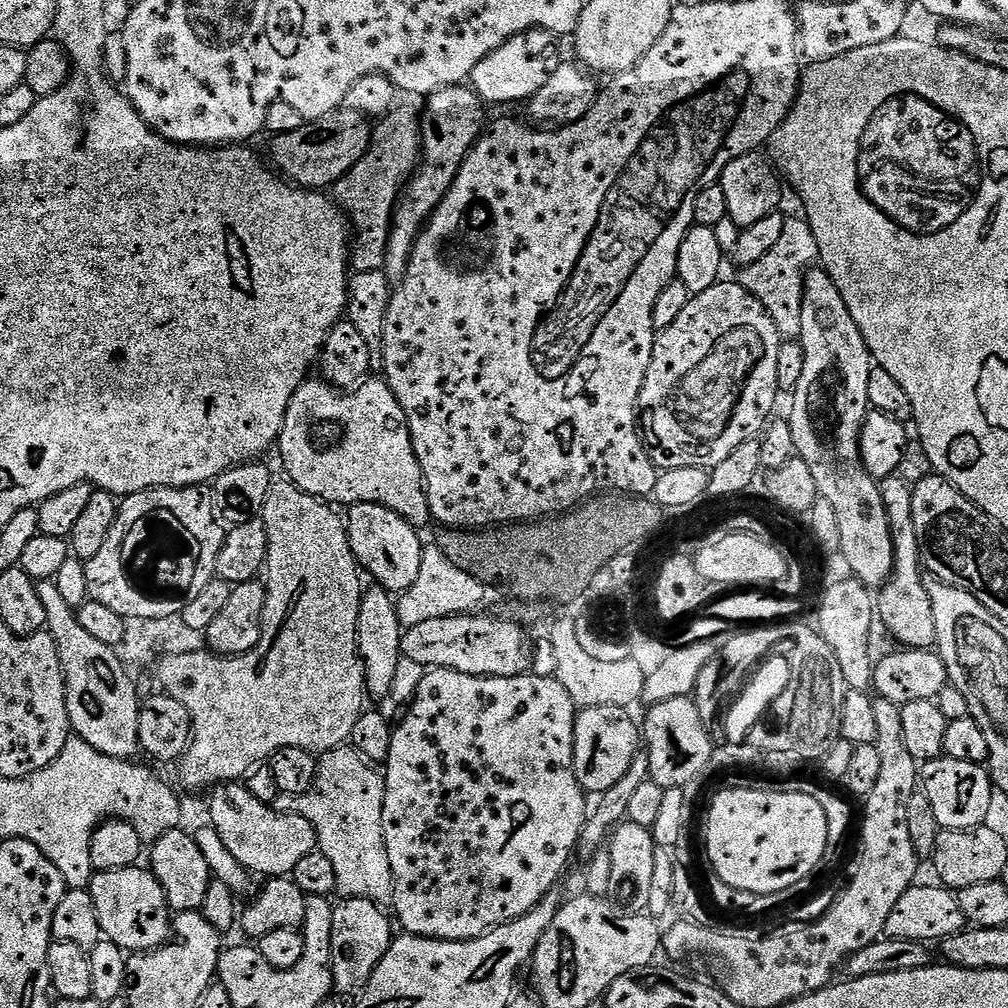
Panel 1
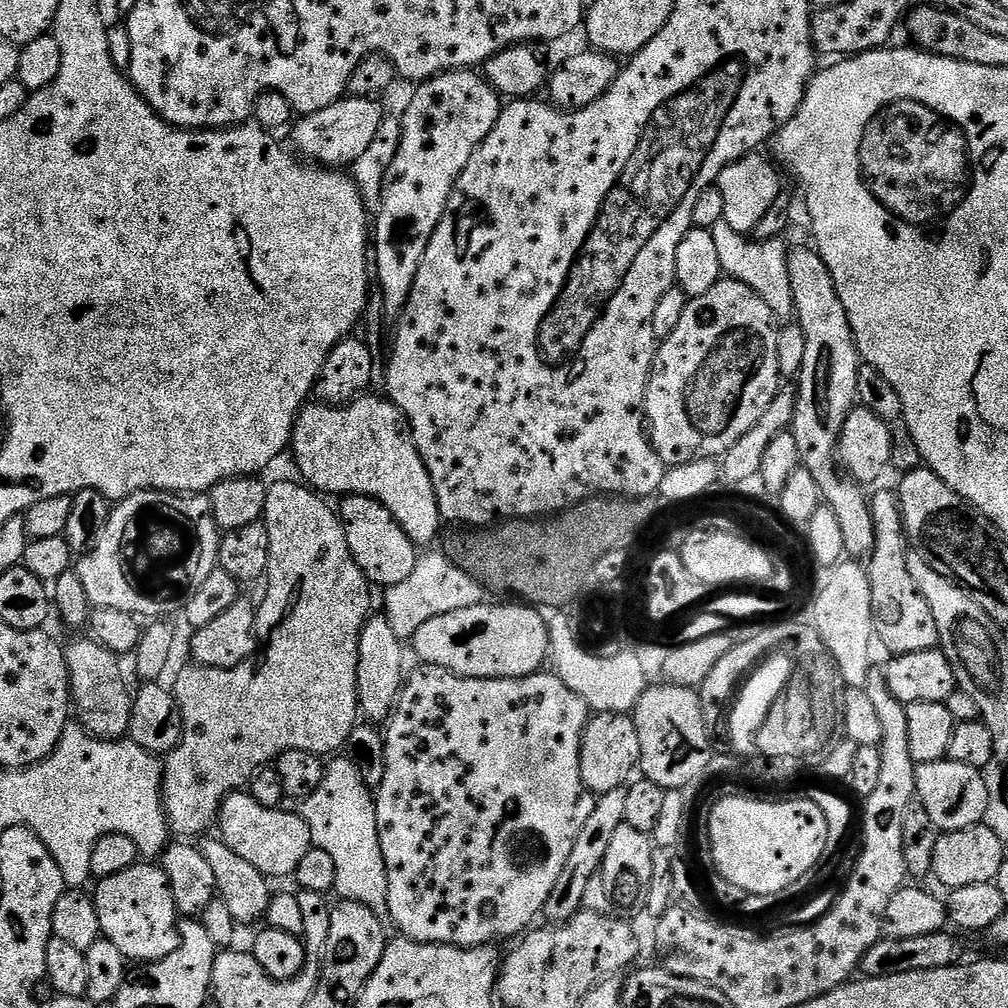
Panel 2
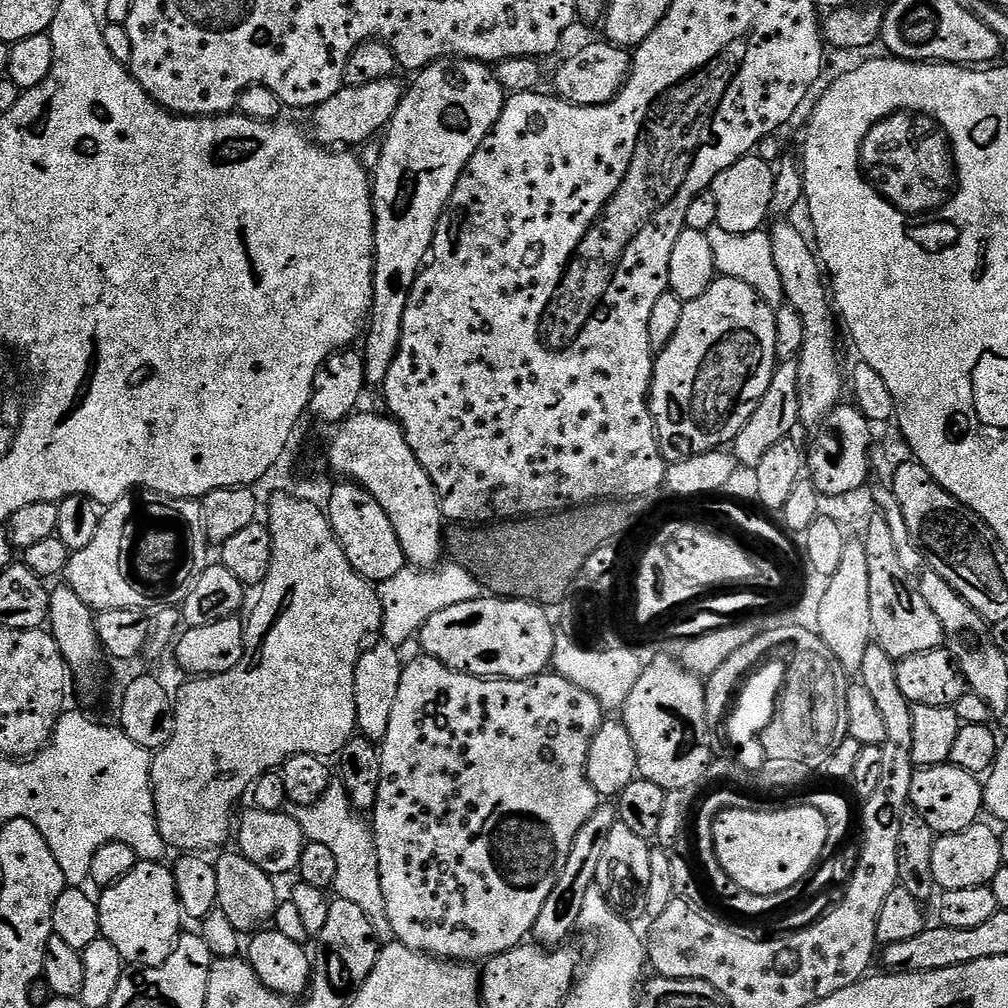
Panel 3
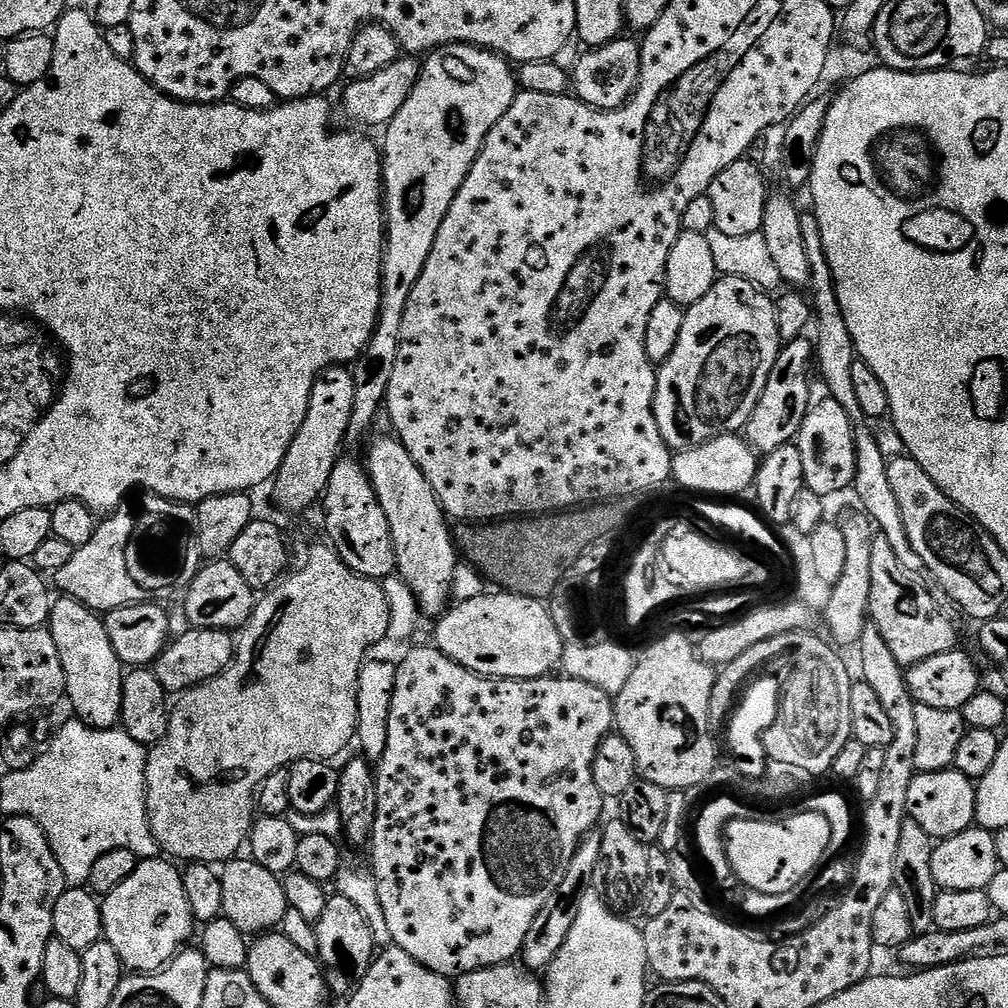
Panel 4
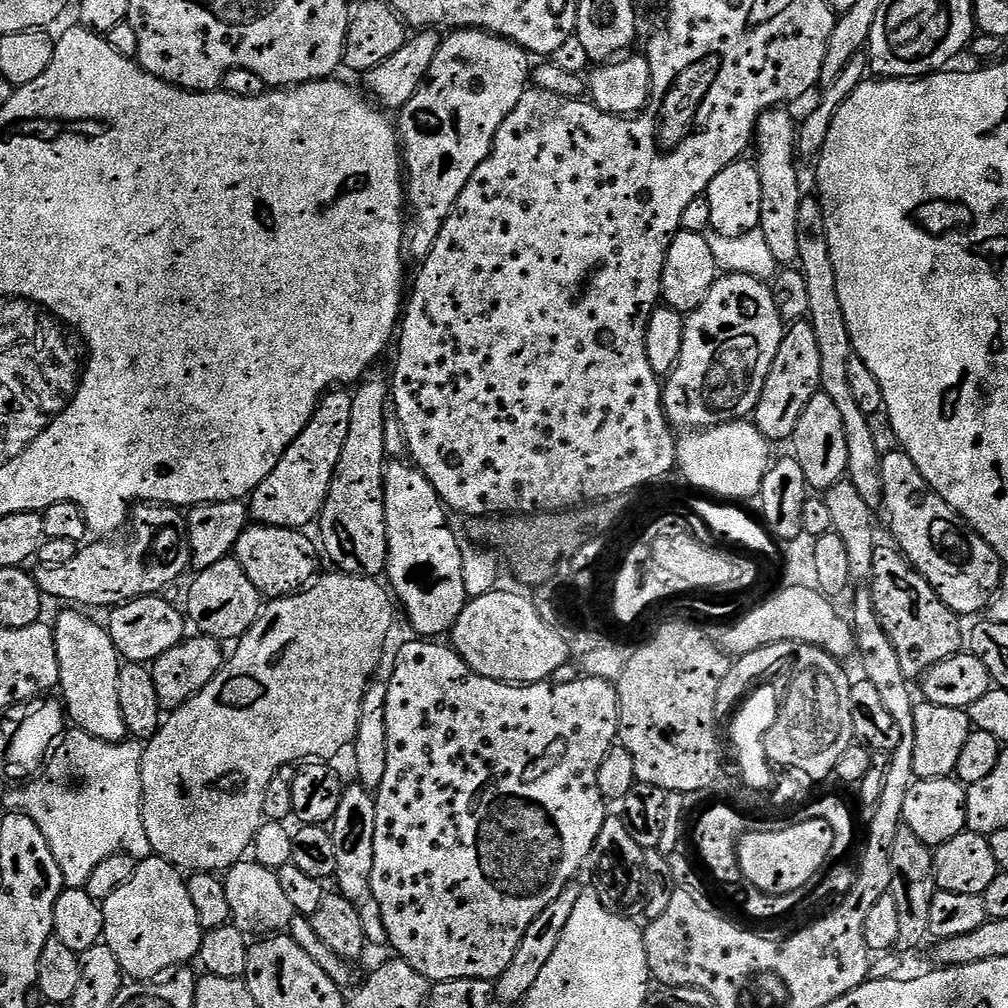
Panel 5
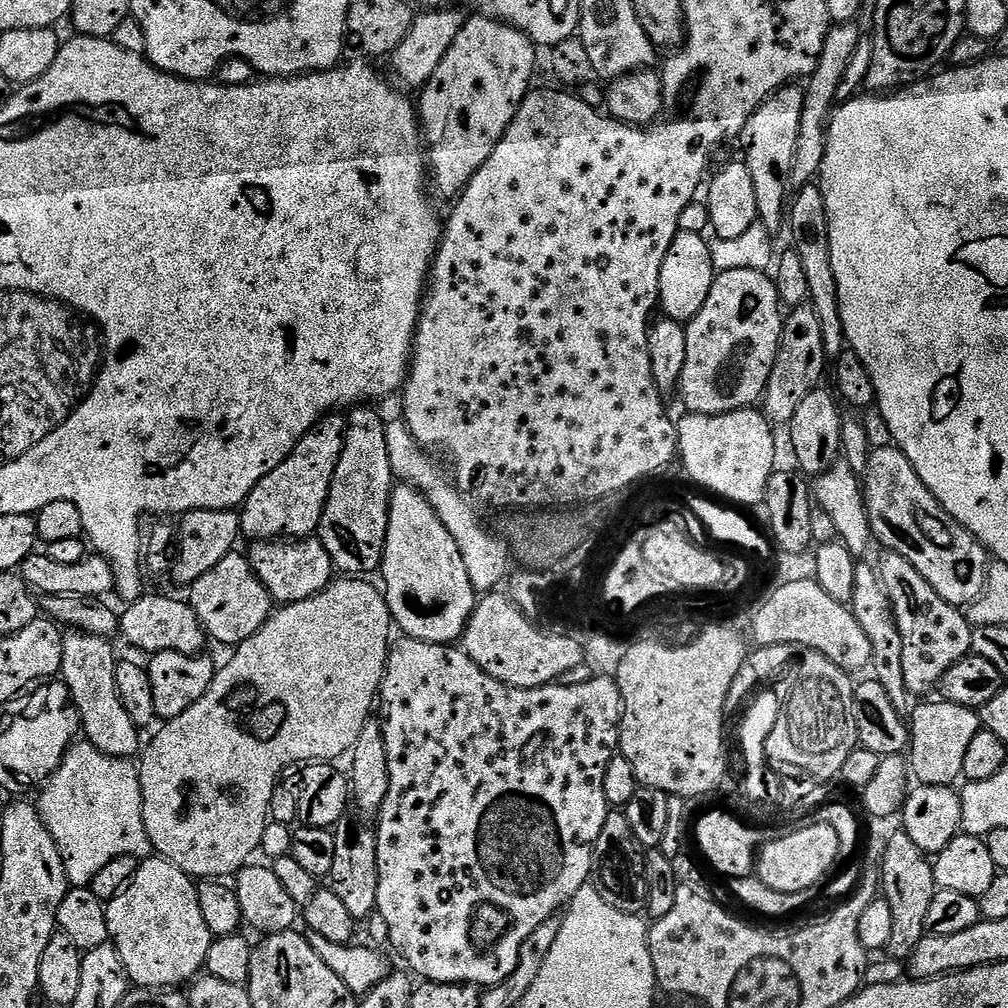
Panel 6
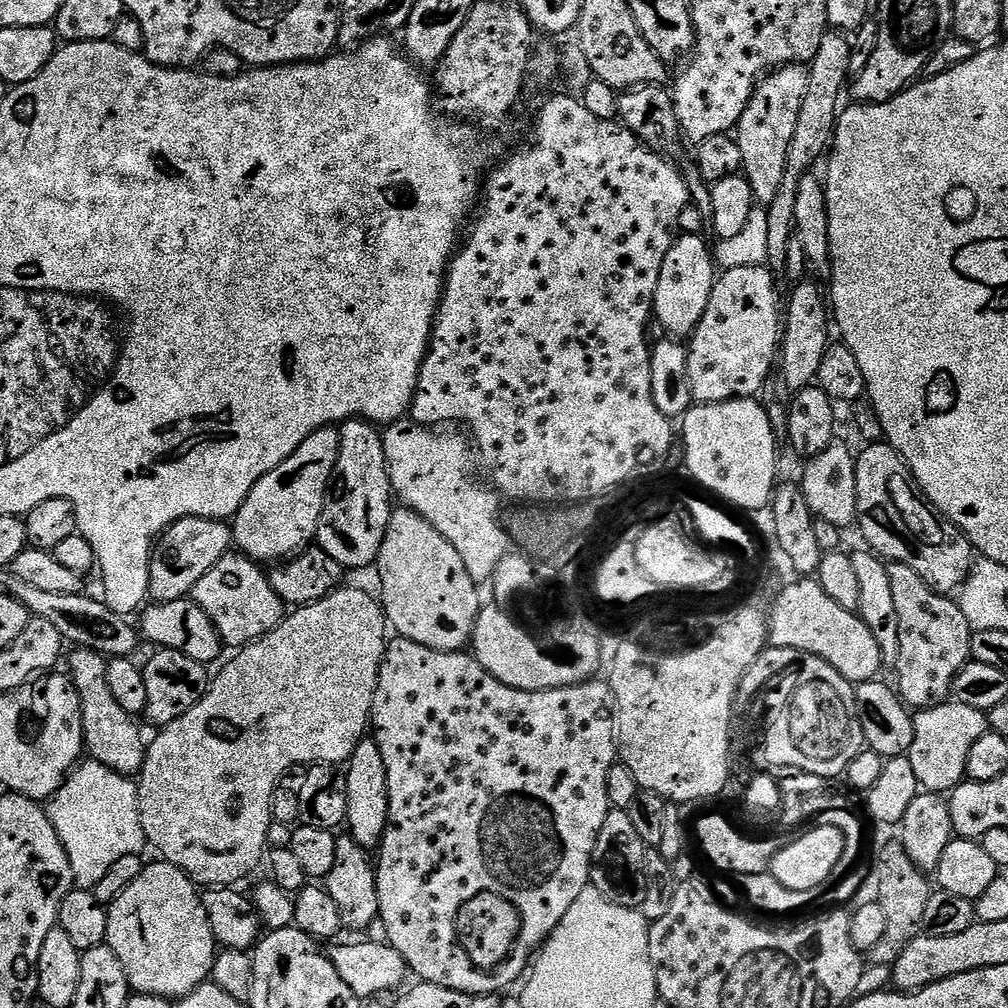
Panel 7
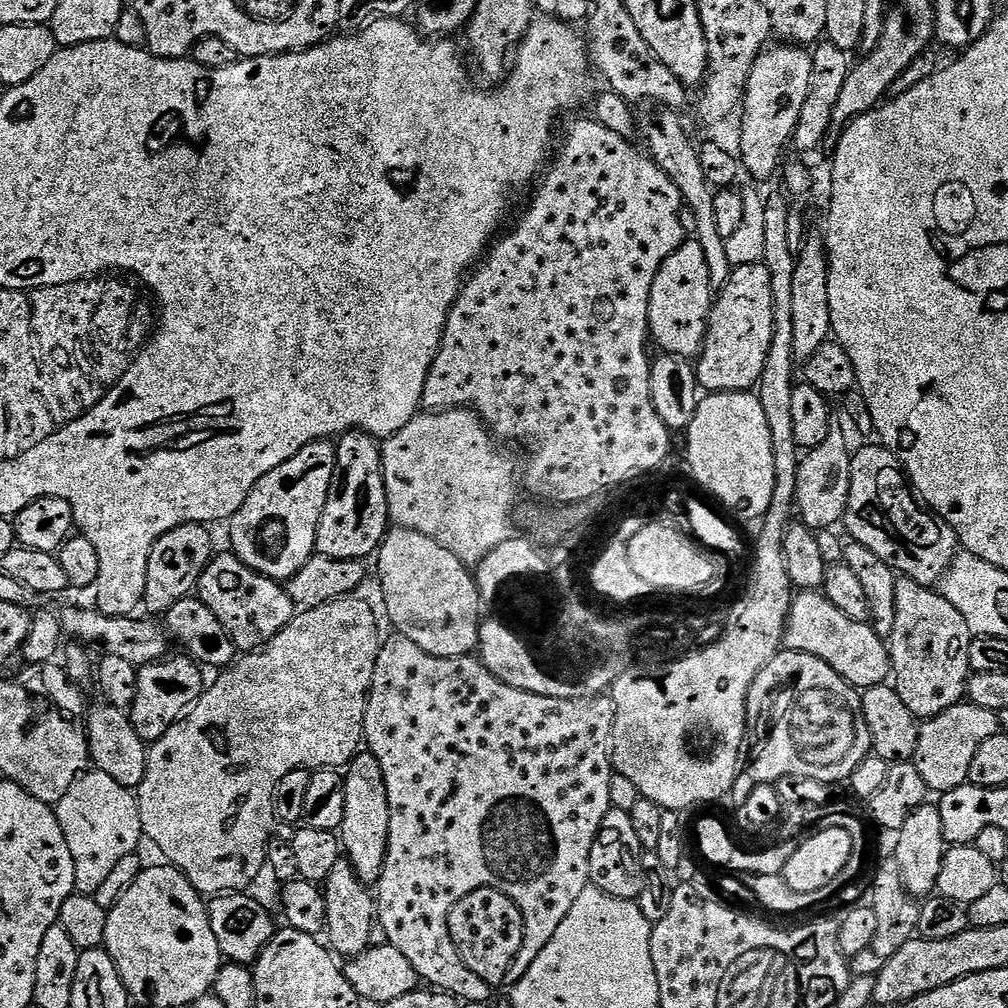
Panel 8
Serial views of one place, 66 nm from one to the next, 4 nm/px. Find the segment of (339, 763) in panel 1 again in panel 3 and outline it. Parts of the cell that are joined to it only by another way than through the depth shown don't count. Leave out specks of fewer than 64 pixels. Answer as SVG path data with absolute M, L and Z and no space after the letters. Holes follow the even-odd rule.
M334 782L326 794L314 802L314 806L291 805L290 814L302 826L305 841L327 846L338 862L338 878L334 885L337 897L359 906L376 931L376 938L381 945L391 944L396 940L394 926L386 918L386 898L382 898L382 878L378 874L378 850L372 836L369 821L350 802L348 791L343 783Z

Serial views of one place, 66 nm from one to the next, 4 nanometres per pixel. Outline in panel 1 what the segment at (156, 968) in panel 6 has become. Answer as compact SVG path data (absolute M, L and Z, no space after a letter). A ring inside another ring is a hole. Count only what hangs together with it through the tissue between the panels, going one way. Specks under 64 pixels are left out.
M147 867L96 872L90 880L101 933L128 954L151 952L169 943L173 917L158 878Z

